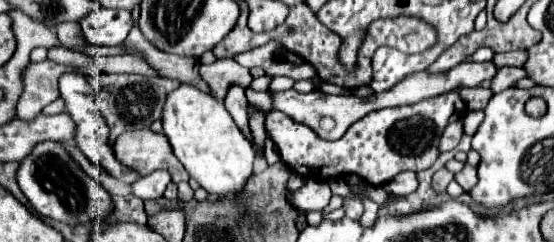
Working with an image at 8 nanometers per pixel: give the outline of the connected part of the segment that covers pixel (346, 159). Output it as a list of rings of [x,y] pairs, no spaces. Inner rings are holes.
[[[442,93],[432,99],[414,103],[414,105],[400,105],[400,107],[372,111],[364,119],[354,123],[344,133],[344,137],[340,137],[338,141],[324,141],[310,127],[296,123],[294,119],[290,119],[278,111],[270,111],[270,117],[266,117],[266,131],[270,133],[272,141],[278,145],[280,157],[286,163],[286,167],[296,175],[302,175],[306,179],[316,177],[316,179],[328,181],[332,177],[354,173],[354,175],[360,175],[370,185],[384,185],[402,171],[416,171],[418,173],[418,171],[432,167],[432,163],[438,159],[438,141],[440,141],[446,125],[450,125],[452,121],[460,121],[464,115],[466,115],[466,103],[460,99],[460,95],[458,93]]]

